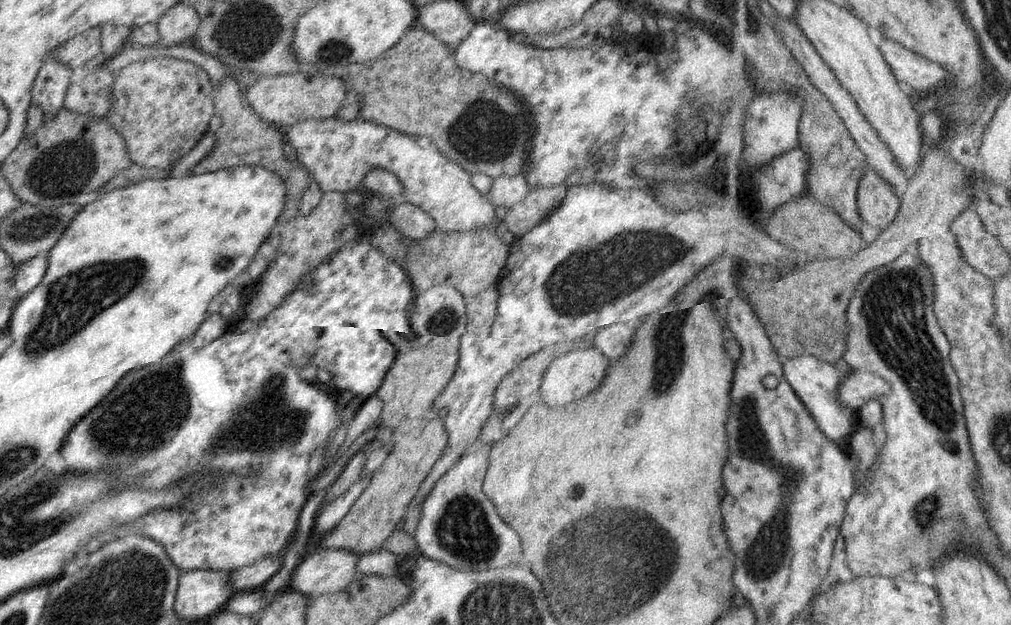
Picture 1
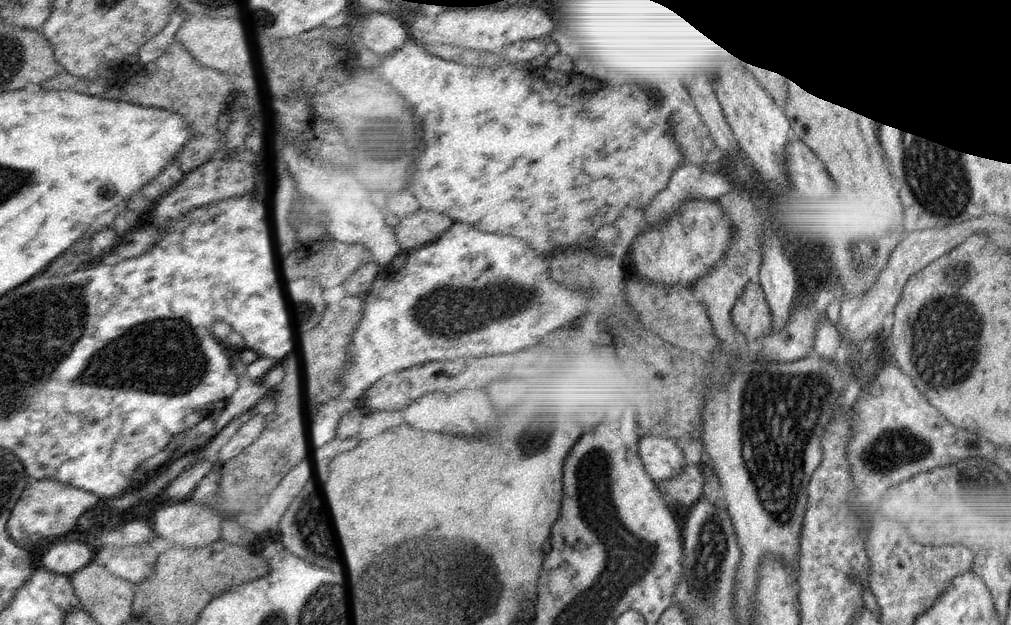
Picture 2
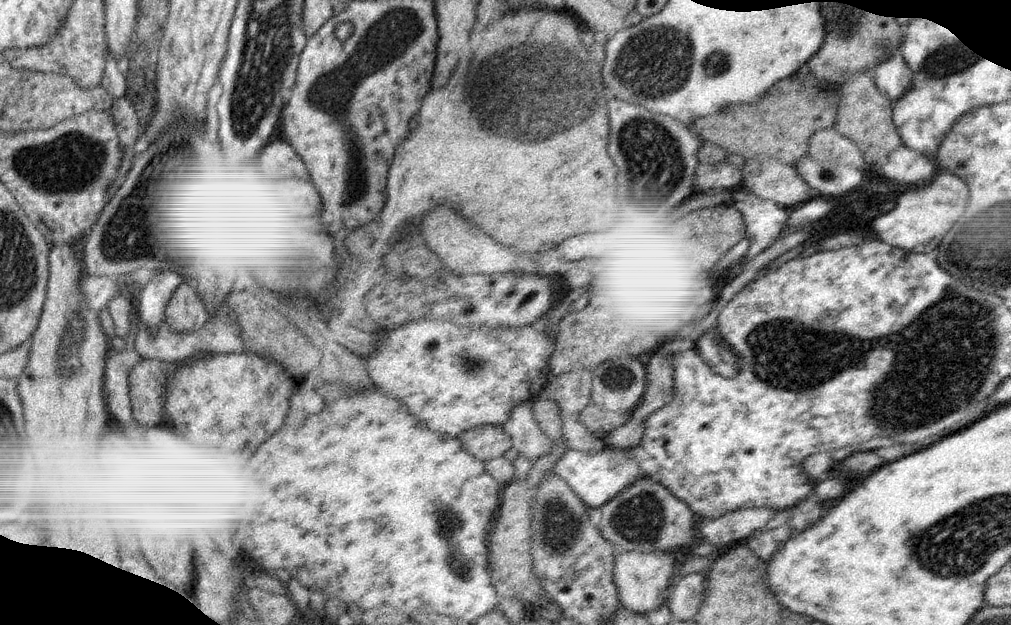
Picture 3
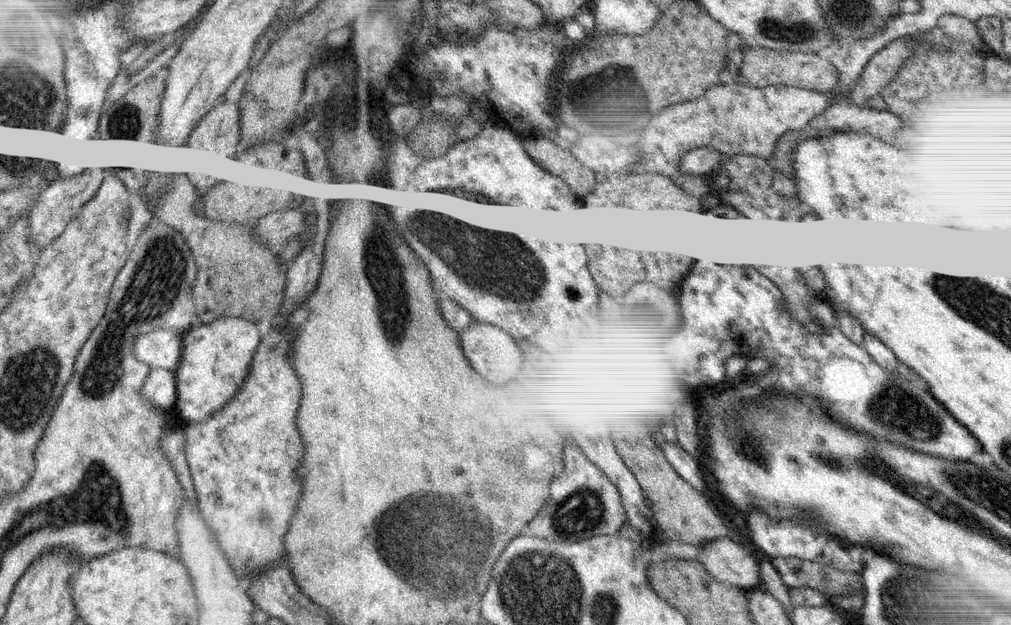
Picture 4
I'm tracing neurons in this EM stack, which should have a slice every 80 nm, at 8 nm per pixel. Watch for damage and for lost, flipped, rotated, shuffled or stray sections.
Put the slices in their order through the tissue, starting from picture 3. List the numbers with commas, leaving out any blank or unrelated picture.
3, 2, 1, 4

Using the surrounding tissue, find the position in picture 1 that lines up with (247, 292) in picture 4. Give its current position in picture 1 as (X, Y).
(807, 329)

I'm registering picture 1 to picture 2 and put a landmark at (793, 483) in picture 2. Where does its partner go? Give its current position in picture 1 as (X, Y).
(928, 369)

